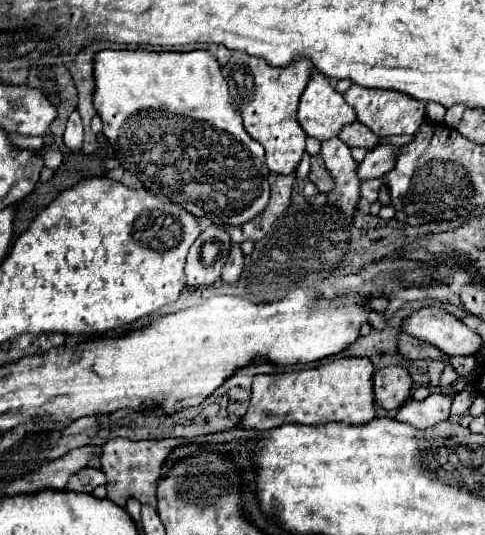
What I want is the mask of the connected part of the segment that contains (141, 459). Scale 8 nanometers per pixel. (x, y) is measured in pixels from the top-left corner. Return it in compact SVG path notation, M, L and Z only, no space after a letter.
M110 439L102 447L102 471L106 473L108 499L122 505L128 497L136 497L140 503L150 503L156 507L156 481L162 473L162 463L168 453L176 447L188 443L188 439L162 439L162 441L130 441L130 439Z

